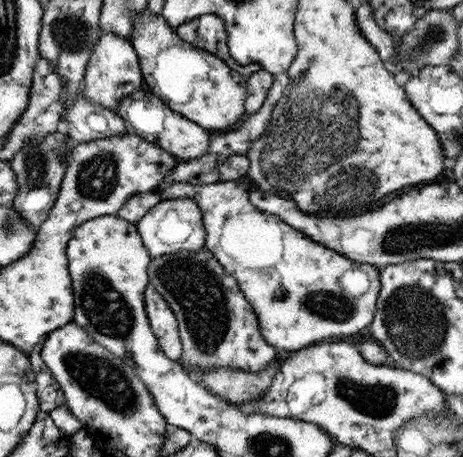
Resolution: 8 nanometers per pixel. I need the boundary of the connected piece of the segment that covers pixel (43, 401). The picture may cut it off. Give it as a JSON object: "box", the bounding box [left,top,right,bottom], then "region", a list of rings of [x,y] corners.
{"box":[28,335,65,413],"region":[[[46,335],[30,350],[28,361],[30,362],[30,369],[34,372],[38,408],[40,411],[48,413],[50,410],[54,410],[56,406],[65,404],[65,400],[58,384],[52,378],[50,370],[40,357],[40,350],[45,338]]]}

